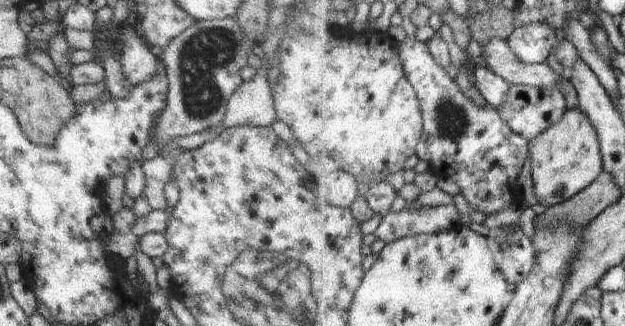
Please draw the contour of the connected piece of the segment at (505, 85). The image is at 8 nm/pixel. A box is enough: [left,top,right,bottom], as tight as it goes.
[473,66,512,108]

